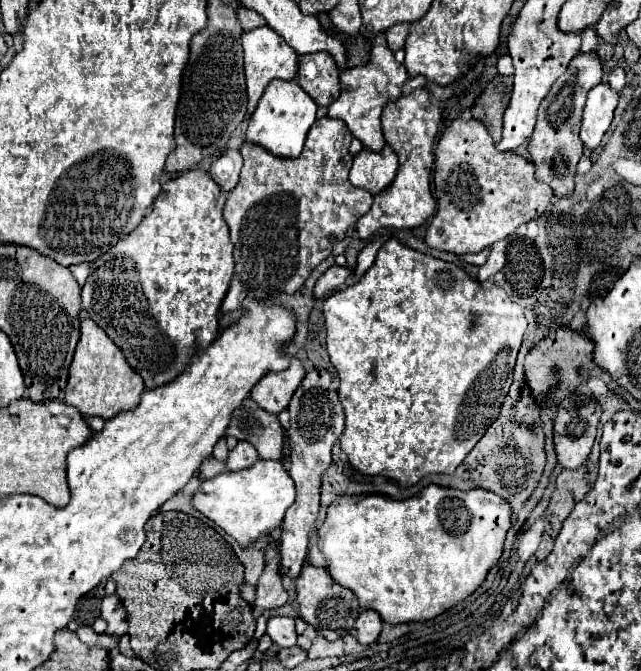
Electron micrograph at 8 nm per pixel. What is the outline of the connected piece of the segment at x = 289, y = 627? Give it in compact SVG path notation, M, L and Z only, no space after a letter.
M272 617L268 621L268 631L266 631L274 645L278 647L294 647L296 645L296 629L294 629L294 619L292 617Z

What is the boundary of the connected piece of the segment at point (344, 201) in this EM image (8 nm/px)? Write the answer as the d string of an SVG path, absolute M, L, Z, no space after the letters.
M326 115L312 125L304 151L298 159L278 159L248 143L240 147L244 167L240 173L240 183L228 195L224 205L224 219L230 227L230 239L234 243L236 275L254 295L262 295L252 299L272 299L282 291L288 295L296 293L310 271L332 253L334 239L344 239L348 227L370 209L372 193L358 189L348 181L348 171L352 165L352 155L348 153L350 141L352 135L346 123Z

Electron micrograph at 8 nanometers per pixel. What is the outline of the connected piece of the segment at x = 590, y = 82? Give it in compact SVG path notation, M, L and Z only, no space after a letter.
M578 53L566 73L552 85L550 93L544 97L538 109L538 123L530 137L528 151L532 157L532 163L536 165L536 179L544 181L552 187L556 197L568 197L574 191L574 175L578 159L582 157L582 141L578 137L580 131L580 117L584 109L584 97L588 91L598 85L604 77L602 65L598 55L592 53Z

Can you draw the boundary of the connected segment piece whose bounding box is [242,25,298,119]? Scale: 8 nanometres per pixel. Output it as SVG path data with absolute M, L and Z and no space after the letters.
M268 25L246 31L242 35L242 47L244 47L244 73L246 73L246 91L248 91L248 113L246 119L254 113L256 103L260 101L266 85L272 79L282 79L282 81L292 81L298 71L298 55L296 51L280 37L274 33Z

